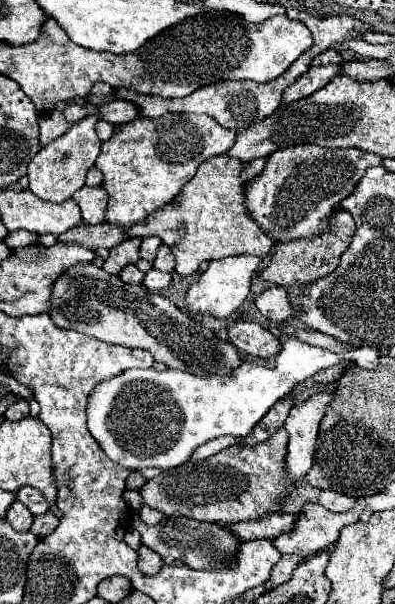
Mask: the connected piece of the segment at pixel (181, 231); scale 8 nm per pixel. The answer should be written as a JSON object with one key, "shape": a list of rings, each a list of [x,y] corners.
{"shape":[[[229,155],[211,157],[197,169],[195,177],[181,189],[175,201],[151,213],[147,221],[129,227],[129,231],[121,229],[119,225],[111,225],[111,223],[79,225],[59,235],[59,241],[65,241],[65,243],[75,241],[89,249],[99,249],[99,247],[113,249],[127,237],[157,235],[163,239],[165,245],[171,247],[177,259],[175,271],[179,275],[193,275],[199,269],[201,261],[213,261],[213,259],[221,259],[227,255],[251,253],[257,257],[265,257],[275,243],[263,233],[263,229],[259,229],[259,225],[247,213],[245,181],[241,179],[243,167],[245,167],[243,161],[235,161]]]}

